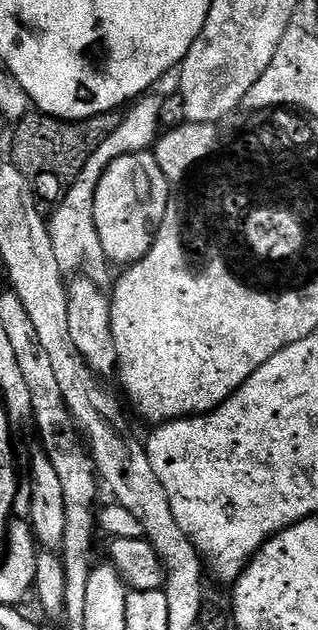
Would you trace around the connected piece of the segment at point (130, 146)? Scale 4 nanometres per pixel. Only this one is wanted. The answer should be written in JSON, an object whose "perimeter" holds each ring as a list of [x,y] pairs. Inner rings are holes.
{"perimeter":[[[146,94],[136,101],[128,109],[129,113],[125,116],[125,121],[114,130],[113,133],[106,135],[93,148],[91,158],[87,166],[69,185],[65,199],[56,205],[57,212],[48,221],[49,237],[55,250],[55,262],[59,262],[62,273],[77,274],[84,264],[89,264],[92,260],[101,260],[103,253],[99,234],[95,230],[93,221],[93,207],[95,206],[95,190],[103,178],[103,174],[109,165],[115,160],[124,160],[125,157],[133,155],[134,152],[147,152],[156,145],[159,139],[159,110],[161,109],[162,97],[160,95]],[[109,136],[109,137],[108,137]],[[73,272],[73,273],[69,273]]]}

